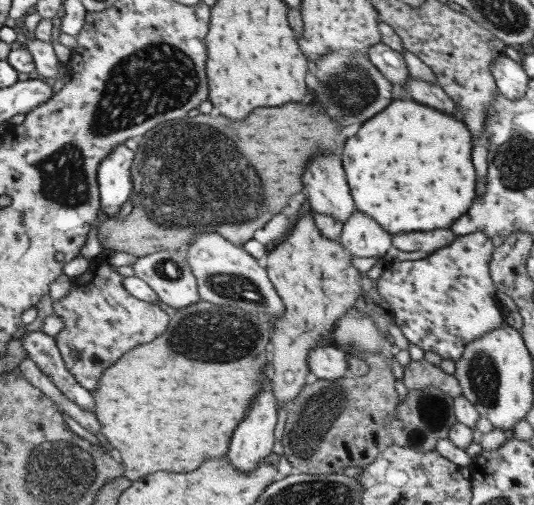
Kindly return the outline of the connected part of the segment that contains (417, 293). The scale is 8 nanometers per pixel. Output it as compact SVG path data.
M473 232L456 237L453 243L432 252L419 260L390 262L377 280L377 287L384 302L388 302L397 324L407 340L422 350L438 353L441 358L459 361L464 347L470 341L483 337L489 330L497 329L505 322L503 306L496 298L498 292L489 271L489 262L495 249L492 239L483 232Z

